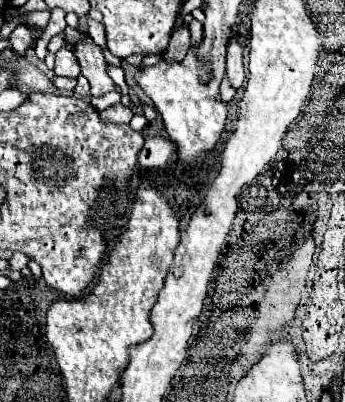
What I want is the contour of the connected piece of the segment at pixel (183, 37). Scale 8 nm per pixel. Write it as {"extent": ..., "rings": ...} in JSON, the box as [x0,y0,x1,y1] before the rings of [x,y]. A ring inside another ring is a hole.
{"extent":[163,27,191,63],"rings":[[[179,27],[177,31],[173,31],[171,35],[171,41],[169,41],[169,47],[167,51],[163,53],[163,59],[167,63],[173,63],[173,61],[181,61],[187,51],[191,49],[191,39],[189,39],[189,31],[185,27]]]}

